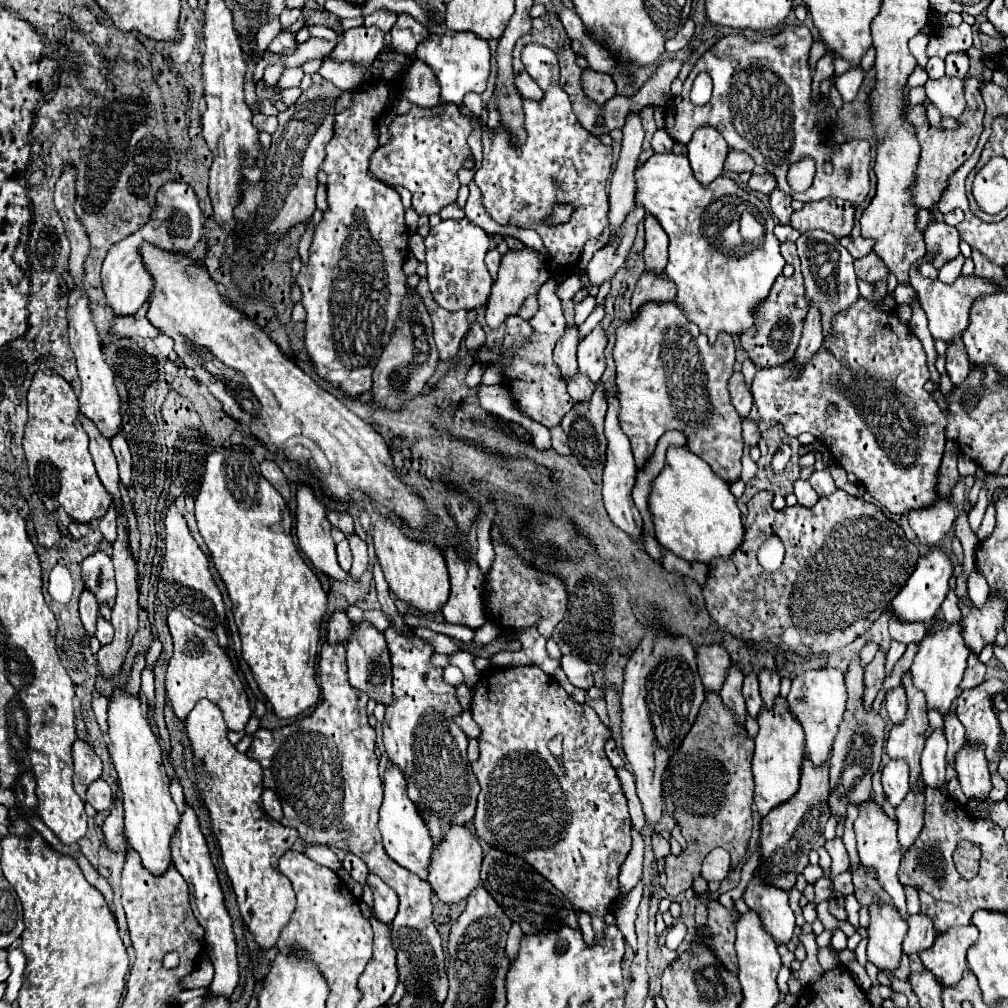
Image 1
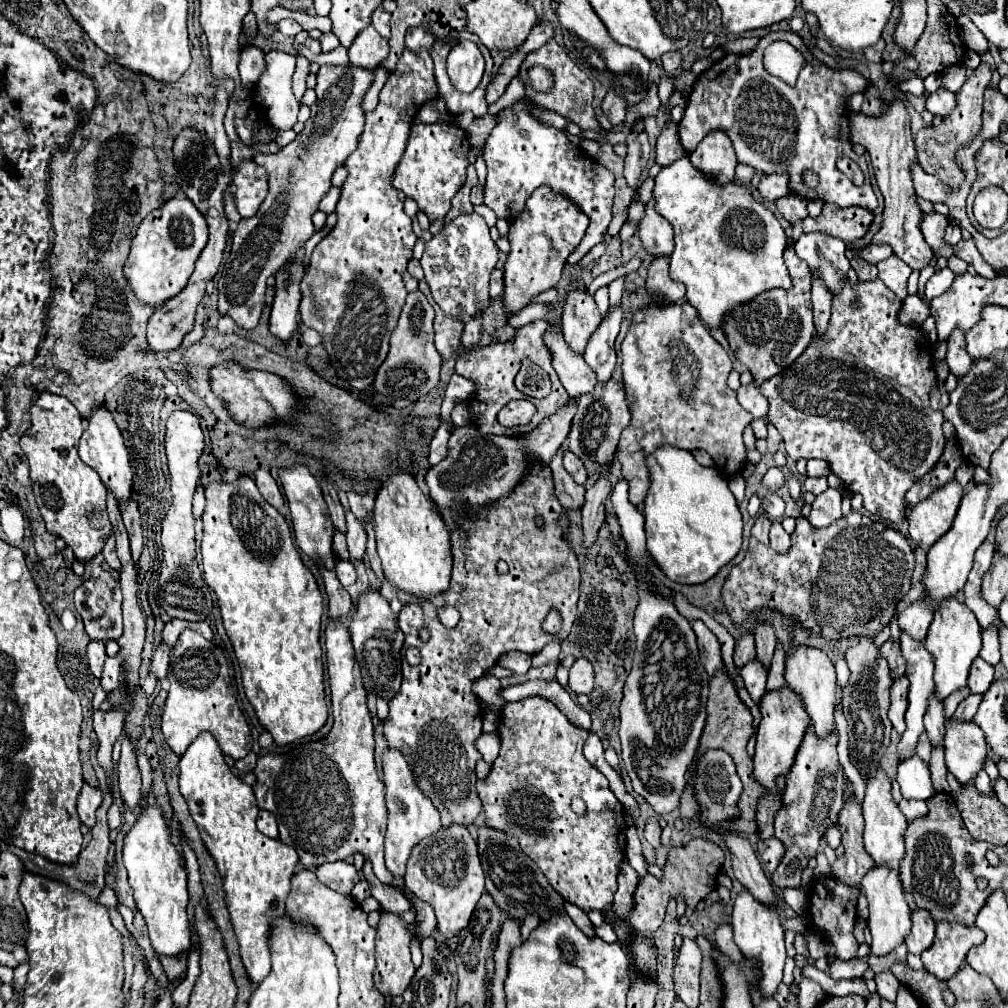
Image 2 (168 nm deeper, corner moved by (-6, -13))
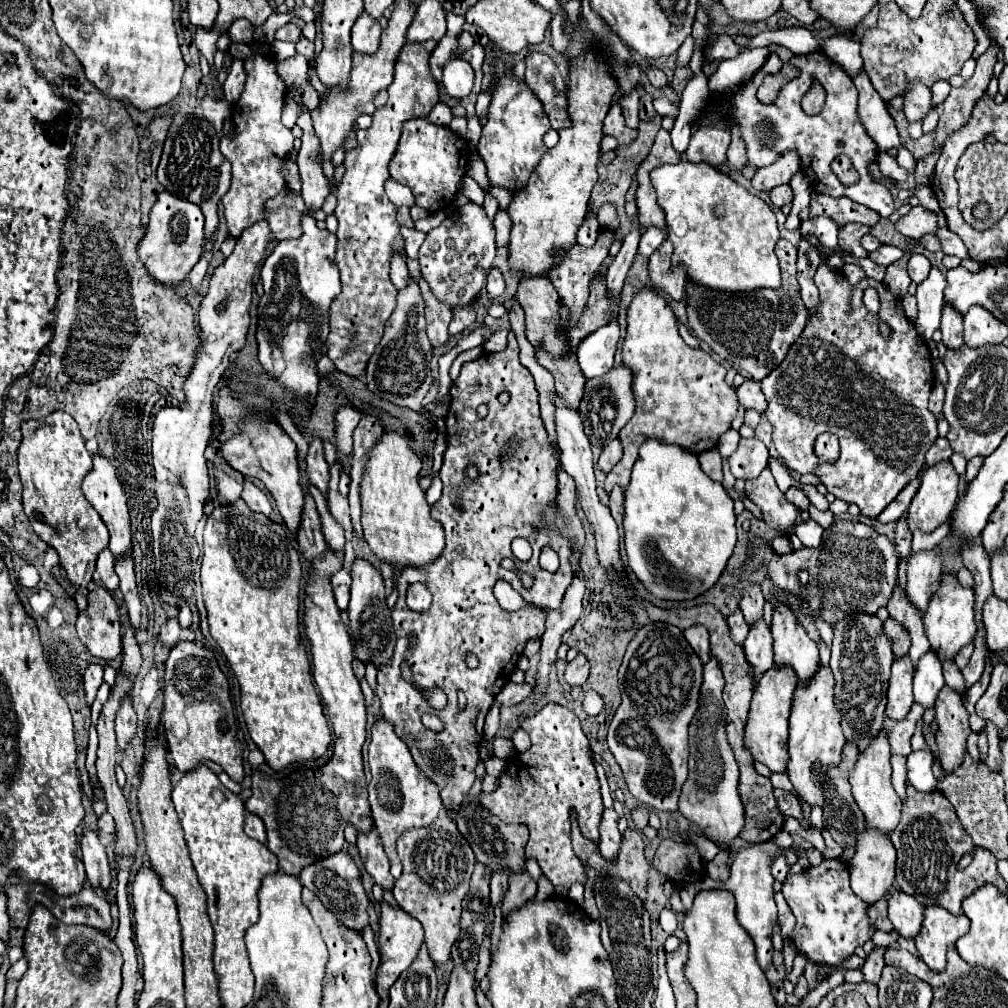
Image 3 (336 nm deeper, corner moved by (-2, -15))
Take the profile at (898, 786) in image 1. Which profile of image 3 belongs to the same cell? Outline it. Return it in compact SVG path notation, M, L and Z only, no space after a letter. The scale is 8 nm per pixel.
M929 748L911 752L907 756L907 782L913 784L919 792L931 792L937 786L933 776L933 752Z

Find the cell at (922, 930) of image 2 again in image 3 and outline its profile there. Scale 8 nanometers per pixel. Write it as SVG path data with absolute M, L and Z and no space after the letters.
M899 892L889 896L889 920L903 938L915 938L923 922L923 906L909 894Z

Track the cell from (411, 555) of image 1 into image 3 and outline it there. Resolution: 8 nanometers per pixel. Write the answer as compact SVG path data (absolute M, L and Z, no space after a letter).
M383 432L367 456L369 460L359 486L361 526L367 544L379 560L389 562L391 566L407 568L433 562L443 552L445 532L443 526L431 518L425 492L419 486L419 456L397 432Z

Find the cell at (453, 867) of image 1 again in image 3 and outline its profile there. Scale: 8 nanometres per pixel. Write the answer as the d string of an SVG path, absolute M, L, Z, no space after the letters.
M439 814L427 828L411 828L397 840L397 854L403 862L403 874L395 882L393 896L397 904L415 916L425 928L425 946L435 966L451 958L451 946L457 940L463 898L469 892L469 880L475 866L475 854L467 840L447 814Z

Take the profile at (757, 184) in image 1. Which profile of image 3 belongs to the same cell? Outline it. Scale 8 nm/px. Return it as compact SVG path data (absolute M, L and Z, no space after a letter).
M785 152L783 156L779 156L779 160L775 160L775 164L757 170L751 184L759 192L761 190L769 192L771 188L775 188L779 184L787 184L795 172L799 172L799 154Z

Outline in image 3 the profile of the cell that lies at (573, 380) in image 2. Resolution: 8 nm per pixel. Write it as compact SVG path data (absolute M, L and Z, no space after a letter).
M535 278L531 280L519 280L517 296L515 296L525 310L525 336L533 346L541 346L545 352L549 352L553 358L561 358L567 354L567 338L563 336L563 330L557 326L557 310L559 310L559 294L555 292L555 286L547 278Z

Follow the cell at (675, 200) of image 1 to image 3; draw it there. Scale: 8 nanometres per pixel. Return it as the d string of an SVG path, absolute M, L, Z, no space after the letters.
M687 162L659 166L651 172L651 182L657 190L657 202L667 214L667 236L673 242L673 266L683 264L687 276L707 288L717 290L755 290L755 288L779 288L781 272L777 256L773 252L779 240L777 216L773 210L755 194L721 174L707 162Z

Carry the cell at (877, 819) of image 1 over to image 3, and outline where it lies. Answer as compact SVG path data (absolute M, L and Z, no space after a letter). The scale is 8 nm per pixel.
M881 730L871 744L867 746L867 750L863 750L857 756L857 762L849 774L849 782L853 786L853 796L859 804L859 808L865 814L865 824L867 828L877 828L883 834L891 834L891 830L899 824L899 816L901 816L901 798L897 796L893 784L891 784L891 750L889 750L889 742L887 742L887 734L885 730Z

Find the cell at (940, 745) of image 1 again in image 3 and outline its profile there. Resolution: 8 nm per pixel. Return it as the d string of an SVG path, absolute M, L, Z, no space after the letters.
M927 652L927 656L919 660L919 666L915 666L915 674L913 674L915 700L921 702L925 708L931 708L935 706L937 692L943 686L945 686L945 680L941 674L939 656L935 656L935 652Z

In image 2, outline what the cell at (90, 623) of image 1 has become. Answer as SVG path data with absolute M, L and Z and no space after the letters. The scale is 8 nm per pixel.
M89 642L87 644L87 656L89 656L89 666L91 672L101 678L103 672L103 662L105 662L105 642Z

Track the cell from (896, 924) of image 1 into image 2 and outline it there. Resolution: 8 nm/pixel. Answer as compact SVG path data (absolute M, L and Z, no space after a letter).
M875 866L861 880L861 890L869 902L869 928L871 928L871 952L875 956L887 956L897 946L901 946L911 932L911 910L903 898L903 888L899 874L895 870L887 870L885 866Z

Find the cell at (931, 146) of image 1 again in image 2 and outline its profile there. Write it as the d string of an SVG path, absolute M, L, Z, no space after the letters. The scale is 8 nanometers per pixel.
M981 62L981 66L973 72L973 76L967 78L967 82L961 86L961 90L957 92L957 108L953 110L953 114L949 114L947 118L943 118L943 132L935 126L925 126L917 132L917 160L921 164L921 168L927 174L937 176L943 184L947 184L949 188L959 188L963 184L963 170L959 168L959 164L955 162L955 154L959 150L959 146L967 146L967 142L971 142L971 138L975 138L981 130L981 106L983 106L983 92L987 88L991 80L991 70L987 64Z

